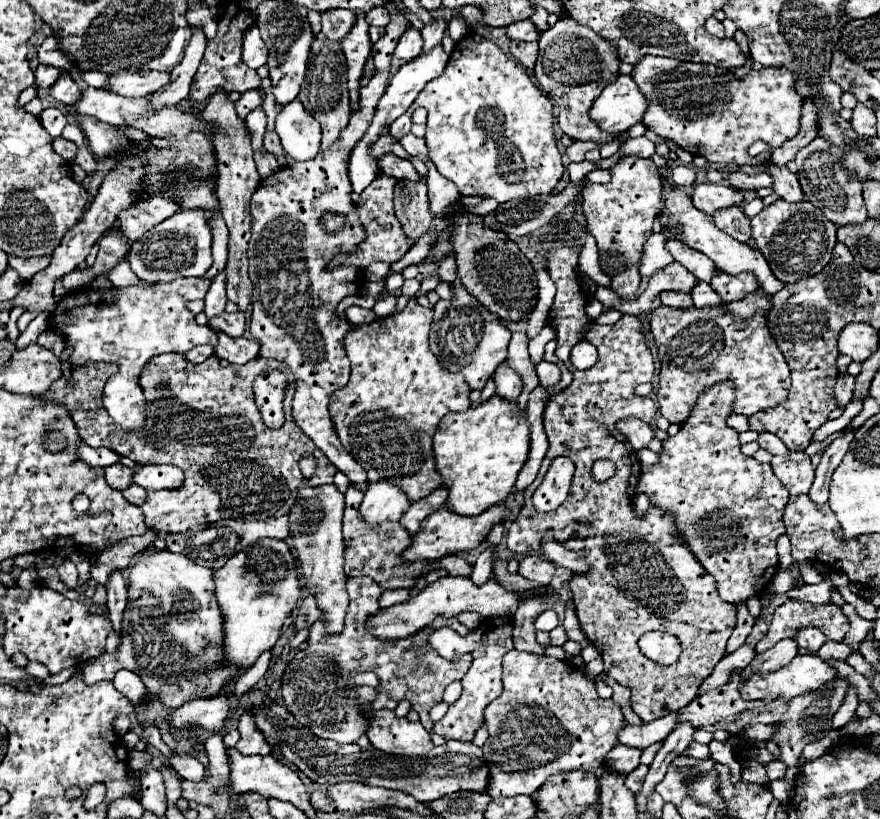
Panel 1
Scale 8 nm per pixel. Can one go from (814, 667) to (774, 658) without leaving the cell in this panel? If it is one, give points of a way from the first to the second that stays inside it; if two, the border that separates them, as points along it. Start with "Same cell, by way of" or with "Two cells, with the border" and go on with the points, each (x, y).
Two cells, with the border (746, 670), (745, 676), (750, 675), (753, 671), (760, 671), (762, 674), (776, 671), (789, 664), (797, 654)

